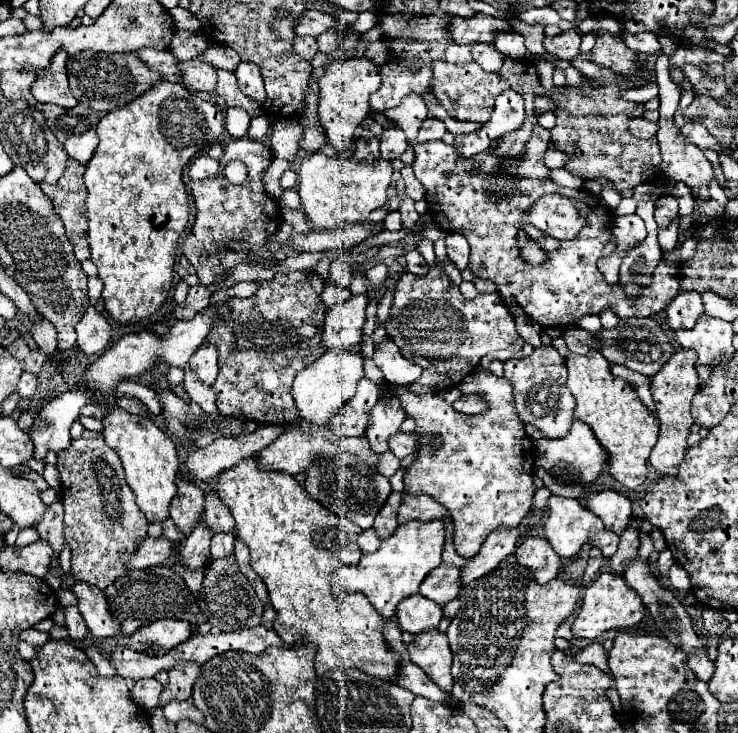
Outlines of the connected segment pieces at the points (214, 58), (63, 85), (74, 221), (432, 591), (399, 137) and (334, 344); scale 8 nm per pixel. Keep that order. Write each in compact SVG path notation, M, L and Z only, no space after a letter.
M212 46L206 50L206 54L202 56L202 60L208 60L210 64L214 64L216 68L222 68L222 70L230 70L234 72L236 66L240 64L240 56L232 50L232 48L226 48L226 46Z
M60 48L56 56L52 56L50 66L40 72L36 82L32 84L32 96L42 104L56 104L62 108L72 108L78 100L72 96L66 78L66 50Z
M68 160L66 170L62 178L56 184L40 184L42 192L52 200L52 206L56 214L62 218L66 226L66 236L74 246L74 254L78 262L84 262L90 258L90 250L86 244L86 232L88 232L88 220L86 220L86 184L84 184L84 170L86 166Z
M442 562L420 584L420 594L434 600L440 606L454 600L458 592L460 592L460 570L448 562Z
M390 128L380 138L380 150L382 150L384 160L400 158L400 154L406 150L406 146L408 146L408 142L400 128Z
M350 296L340 306L328 310L322 328L322 346L326 350L350 350L362 342L364 310L368 306L368 296Z

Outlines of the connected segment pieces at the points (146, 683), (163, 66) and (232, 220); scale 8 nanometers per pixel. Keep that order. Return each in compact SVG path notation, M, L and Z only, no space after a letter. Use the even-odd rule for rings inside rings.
M142 678L142 680L134 682L134 688L130 690L130 698L138 706L152 710L158 706L158 696L160 696L162 688L164 686L156 678Z
M142 48L136 52L140 60L144 60L148 64L148 68L152 70L158 70L162 74L168 74L168 76L180 76L180 68L178 68L178 58L172 54L172 52L160 52L160 50L154 50L154 48Z
M230 140L224 146L224 154L218 160L220 162L220 174L210 180L198 180L190 184L194 206L196 206L196 220L188 236L184 238L182 252L190 260L190 264L196 268L196 274L200 278L200 284L212 284L220 282L226 274L220 260L222 260L222 248L228 250L250 250L260 254L264 260L270 260L272 254L266 248L266 240L272 240L276 230L282 224L282 212L276 206L274 200L266 194L266 188L262 184L262 172L272 162L272 150L258 140ZM230 160L242 160L248 168L248 176L242 184L232 184L224 176L224 166ZM204 250L210 250L210 256L204 258Z

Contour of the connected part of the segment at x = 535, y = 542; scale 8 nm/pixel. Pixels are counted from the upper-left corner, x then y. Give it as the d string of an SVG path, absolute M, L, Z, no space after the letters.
M526 538L518 548L516 548L516 560L524 568L532 570L534 580L538 584L546 584L558 574L560 566L560 556L552 550L550 542L546 538Z

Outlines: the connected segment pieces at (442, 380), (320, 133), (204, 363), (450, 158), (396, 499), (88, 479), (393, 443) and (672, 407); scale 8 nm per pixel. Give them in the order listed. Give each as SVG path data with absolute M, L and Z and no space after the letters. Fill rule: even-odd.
M432 266L422 278L410 272L400 276L384 326L400 354L424 370L420 380L408 386L414 394L452 388L490 352L518 352L524 346L524 340L516 332L514 318L498 294L480 294L474 300L466 300L438 266Z
M304 128L304 138L300 148L306 152L316 152L326 144L326 134L322 128Z
M202 344L190 358L190 368L204 384L214 384L218 376L218 350L212 344Z
M540 130L534 132L532 140L528 140L526 144L526 152L532 152L532 158L528 160L536 160L538 166L536 166L536 178L512 178L512 176L498 176L498 174L490 174L490 168L502 168L500 164L500 158L494 156L492 148L488 152L482 152L478 154L476 158L460 158L452 146L444 144L442 140L432 140L432 142L420 142L414 146L416 148L416 160L412 164L414 168L414 174L416 178L424 184L426 188L426 202L428 202L428 212L432 214L434 222L446 230L446 232L458 232L458 234L464 234L464 238L468 240L470 244L470 262L468 262L468 268L472 270L474 276L478 278L488 278L492 282L498 284L498 292L500 296L516 296L518 304L522 306L522 310L534 320L538 322L540 326L544 328L566 328L566 326L576 326L576 322L586 316L586 314L600 314L602 310L606 308L612 308L614 314L618 318L630 318L630 316L642 316L642 318L648 318L652 314L658 314L658 312L664 312L668 302L678 294L678 276L672 274L672 268L670 268L670 274L668 276L660 276L660 274L654 274L652 276L652 284L648 288L642 288L642 296L636 298L636 300L630 300L624 292L622 292L622 286L614 286L610 288L596 262L600 258L600 252L604 250L604 246L608 244L608 240L612 238L610 234L610 212L606 206L602 206L600 198L598 196L588 196L586 190L574 190L574 188L562 188L562 186L556 186L548 176L542 176L546 172L546 168L542 168L542 152L548 148L548 130ZM548 192L560 192L562 196L574 200L576 208L580 210L580 214L588 220L588 224L580 230L580 234L574 238L574 240L556 240L556 238L550 238L550 236L544 236L540 230L532 228L532 226L526 226L526 232L528 232L528 238L532 238L534 242L538 242L538 246L548 254L548 260L546 264L540 264L540 266L530 266L522 260L520 256L520 246L518 246L518 222L520 218L524 216L524 212L528 210L528 206L532 206L532 202L536 202L536 198L548 194Z
M392 492L386 500L386 504L382 506L382 510L378 512L376 516L376 522L374 522L374 528L376 528L376 536L380 540L388 538L394 534L394 530L400 526L396 516L398 516L398 506L402 504L402 494L400 492Z
M84 430L68 450L58 452L56 468L62 478L64 536L72 552L72 576L104 590L128 572L124 556L136 552L148 536L148 520L134 502L118 454L106 446L100 432Z
M392 434L392 438L388 438L388 446L390 446L390 452L396 454L396 458L406 458L408 454L414 452L414 446L416 442L420 442L420 436L418 434Z
M678 348L674 356L664 364L664 368L656 376L650 378L650 390L652 390L654 404L656 404L656 416L660 420L660 436L658 436L656 446L650 452L648 462L664 476L678 474L678 466L688 448L686 438L690 436L690 426L694 424L694 418L690 414L690 404L692 404L694 394L702 388L700 384L702 382L696 372L696 354L684 348Z

